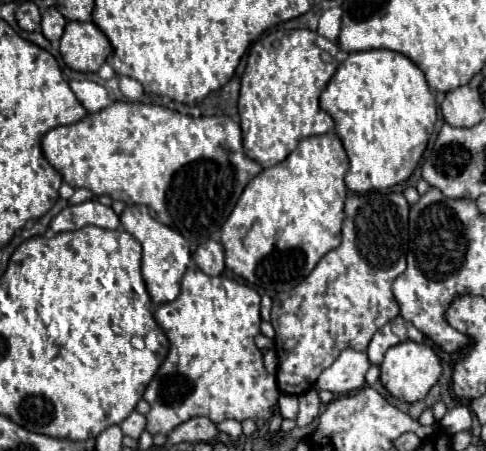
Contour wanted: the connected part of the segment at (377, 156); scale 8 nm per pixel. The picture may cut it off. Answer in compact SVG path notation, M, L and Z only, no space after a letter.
M393 50L351 52L323 90L319 106L335 120L335 132L351 162L345 184L357 194L407 180L437 120L437 102L425 74L413 60Z

